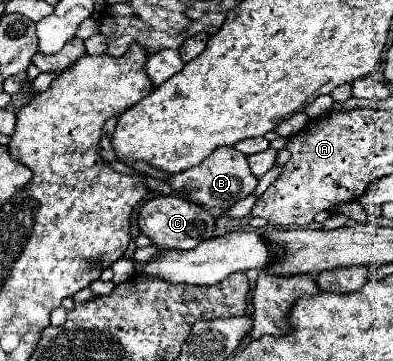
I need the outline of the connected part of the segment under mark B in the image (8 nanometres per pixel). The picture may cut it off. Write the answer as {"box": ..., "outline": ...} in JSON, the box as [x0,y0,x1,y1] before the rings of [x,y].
{"box":[169,147,257,215],"outline":[[[221,147],[215,149],[203,163],[199,163],[197,167],[191,167],[189,171],[181,173],[181,175],[173,175],[169,177],[169,185],[173,187],[175,193],[179,193],[181,197],[205,207],[207,211],[211,211],[213,215],[225,213],[229,207],[233,207],[237,201],[245,199],[247,195],[253,193],[253,189],[257,187],[257,177],[251,173],[251,169],[247,167],[247,157],[241,155],[235,147]]]}

